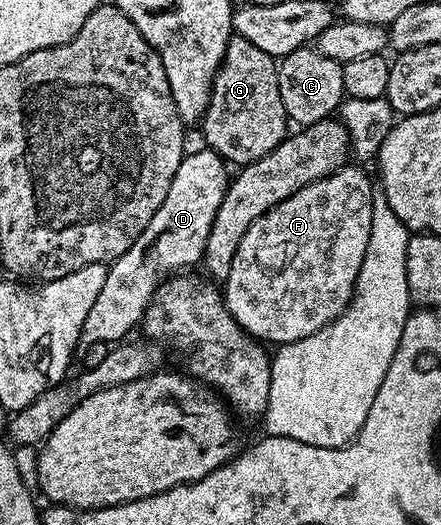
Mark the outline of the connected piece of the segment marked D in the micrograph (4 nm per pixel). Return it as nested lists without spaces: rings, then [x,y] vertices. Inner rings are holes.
[[[201,147],[195,151],[187,152],[183,157],[180,167],[176,167],[176,175],[172,175],[172,187],[168,187],[168,195],[164,195],[164,203],[156,207],[156,215],[148,219],[148,227],[144,227],[142,234],[124,251],[124,255],[117,257],[115,261],[109,262],[104,279],[104,288],[100,295],[96,295],[96,303],[88,311],[84,319],[84,327],[80,331],[79,346],[85,347],[92,343],[121,342],[129,338],[134,329],[134,324],[141,322],[146,315],[146,309],[152,304],[154,293],[163,281],[175,276],[179,271],[186,271],[189,265],[194,265],[203,260],[206,255],[206,244],[208,243],[208,231],[212,231],[212,223],[216,219],[216,211],[220,211],[220,203],[224,203],[224,195],[228,184],[228,173],[226,177],[227,162],[223,161],[219,153],[215,153],[209,147]]]

